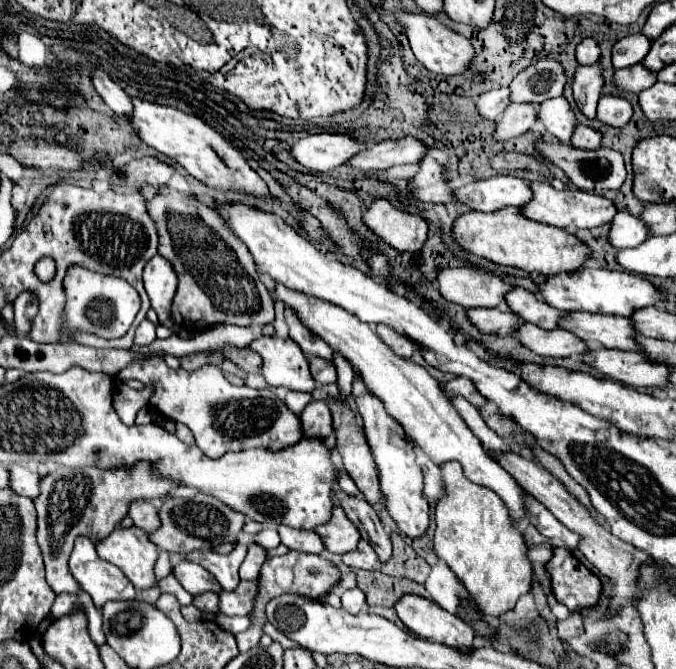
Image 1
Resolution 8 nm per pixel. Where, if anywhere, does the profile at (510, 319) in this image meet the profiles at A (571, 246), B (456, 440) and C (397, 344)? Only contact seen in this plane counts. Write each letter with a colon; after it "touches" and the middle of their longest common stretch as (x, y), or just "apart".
A: apart
B: apart
C: apart

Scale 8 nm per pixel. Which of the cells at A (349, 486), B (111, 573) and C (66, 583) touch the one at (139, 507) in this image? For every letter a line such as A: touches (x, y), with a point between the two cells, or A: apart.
A: apart
B: apart
C: touches (138, 499)

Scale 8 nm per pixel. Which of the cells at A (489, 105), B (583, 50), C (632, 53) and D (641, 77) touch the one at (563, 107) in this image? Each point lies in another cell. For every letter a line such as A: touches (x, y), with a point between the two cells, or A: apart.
A: apart
B: apart
C: apart
D: apart

